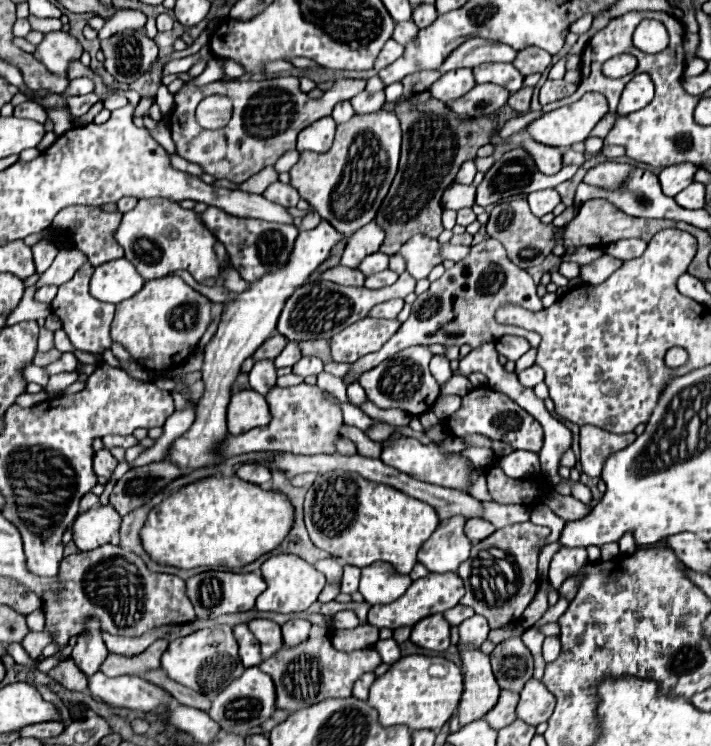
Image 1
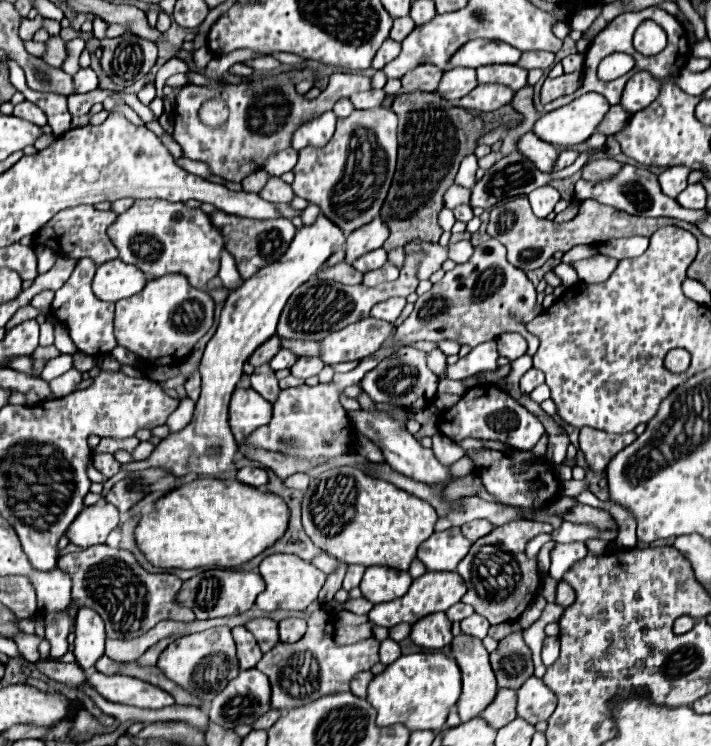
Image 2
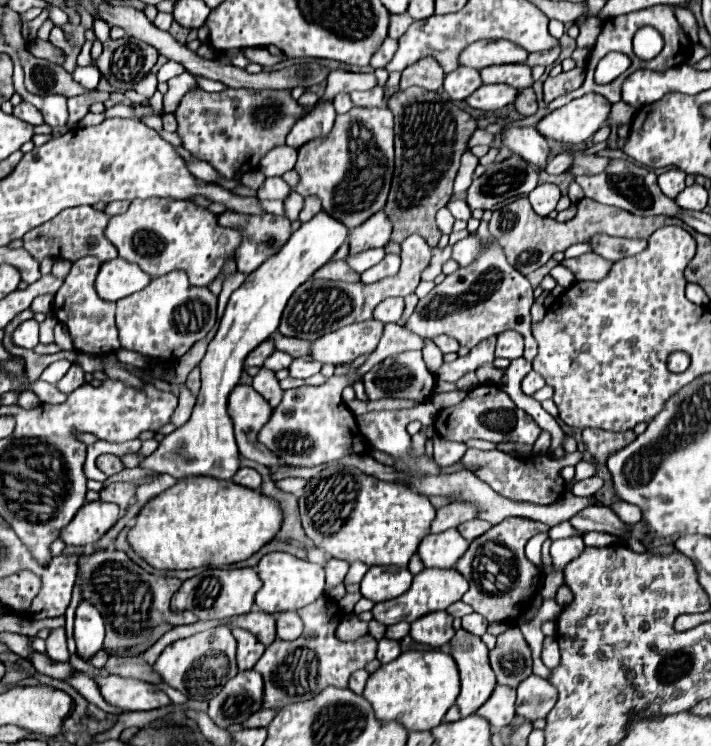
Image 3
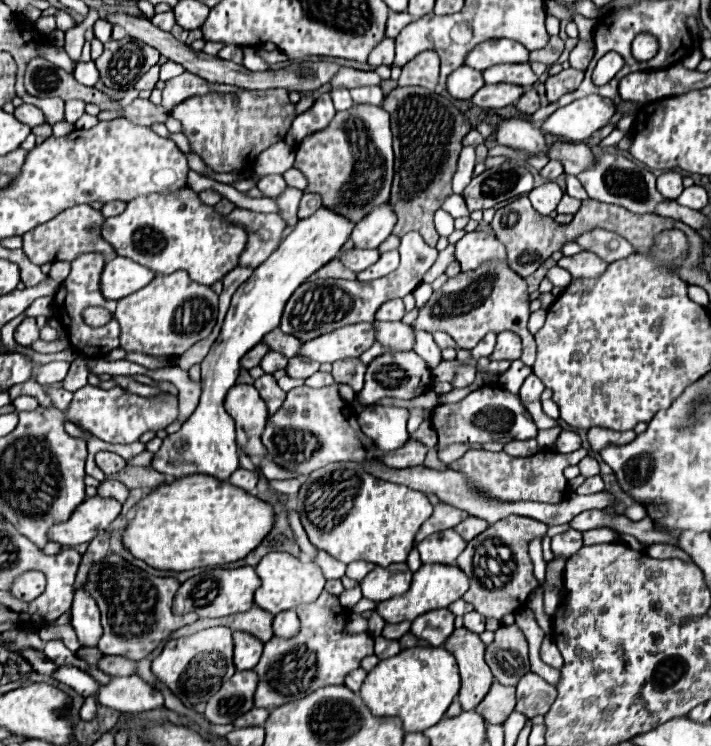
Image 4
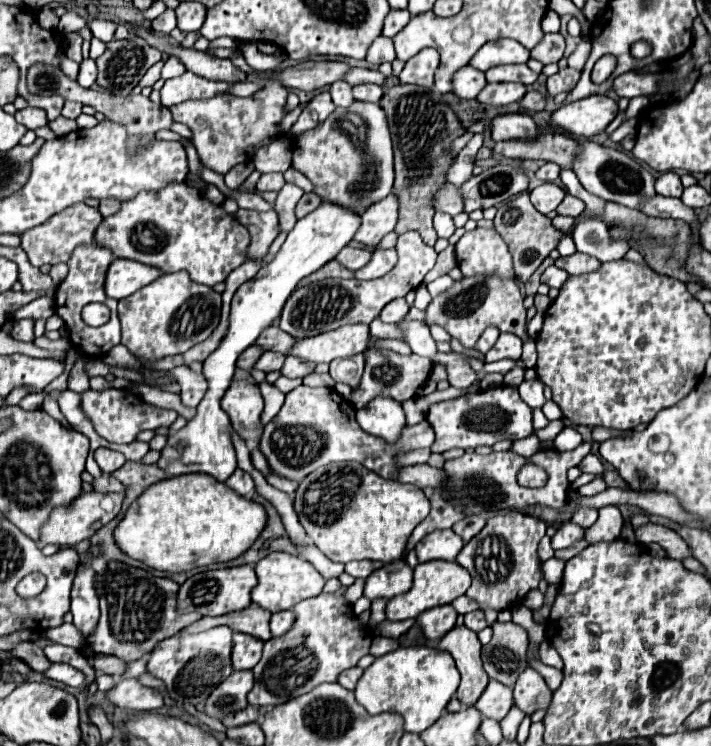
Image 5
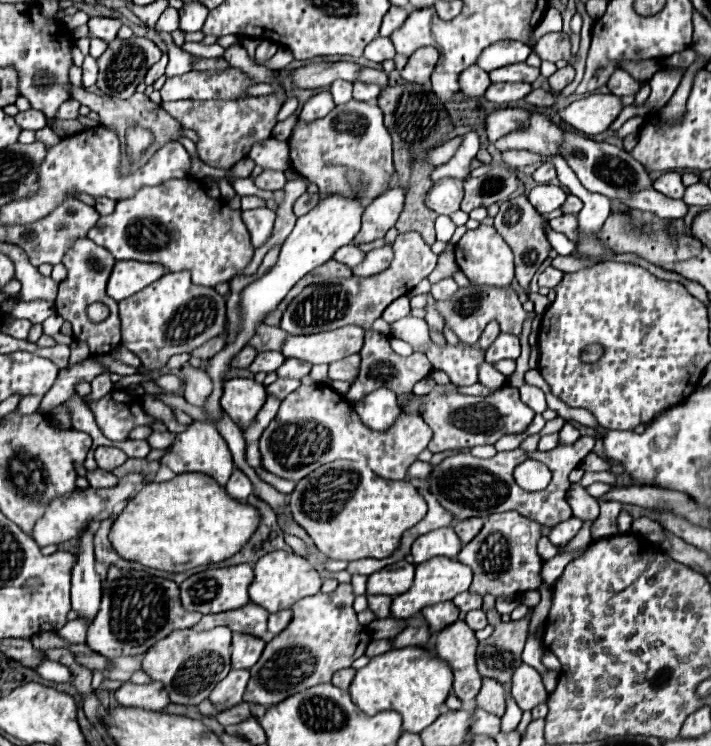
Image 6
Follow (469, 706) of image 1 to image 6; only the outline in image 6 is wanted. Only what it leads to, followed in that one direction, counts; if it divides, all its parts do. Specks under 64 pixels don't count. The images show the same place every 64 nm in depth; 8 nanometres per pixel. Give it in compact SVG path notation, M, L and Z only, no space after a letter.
M462 620L444 628L436 640L436 654L452 666L454 696L462 702L472 702L476 692L480 692L482 676L476 666L476 648L478 640Z

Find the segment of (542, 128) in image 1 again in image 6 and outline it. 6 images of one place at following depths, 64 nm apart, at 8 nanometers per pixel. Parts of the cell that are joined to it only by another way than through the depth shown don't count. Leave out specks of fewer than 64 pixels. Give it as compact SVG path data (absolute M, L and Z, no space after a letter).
M590 94L560 110L558 116L564 124L572 126L576 132L594 136L608 130L608 126L618 118L620 110L622 110L620 96Z

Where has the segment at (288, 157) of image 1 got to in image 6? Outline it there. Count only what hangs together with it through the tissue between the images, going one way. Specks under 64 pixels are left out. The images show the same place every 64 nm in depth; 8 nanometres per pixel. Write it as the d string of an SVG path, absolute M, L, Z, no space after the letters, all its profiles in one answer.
M264 140L260 144L254 144L248 158L252 158L262 170L288 170L290 160L288 160L288 142L280 140Z

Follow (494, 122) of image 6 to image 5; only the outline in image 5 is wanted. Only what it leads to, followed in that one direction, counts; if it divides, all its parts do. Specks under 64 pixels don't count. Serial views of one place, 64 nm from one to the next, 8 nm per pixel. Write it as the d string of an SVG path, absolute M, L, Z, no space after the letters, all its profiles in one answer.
M502 114L492 120L492 140L506 142L506 140L524 140L538 138L538 128L534 118L528 114Z

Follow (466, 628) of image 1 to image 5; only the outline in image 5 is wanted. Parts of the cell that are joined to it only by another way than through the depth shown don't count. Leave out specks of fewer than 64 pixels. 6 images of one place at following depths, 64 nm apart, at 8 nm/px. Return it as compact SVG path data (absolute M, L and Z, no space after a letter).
M476 610L476 612L468 612L464 616L464 626L474 630L474 632L480 632L486 628L486 620L484 620L484 612L482 610Z

